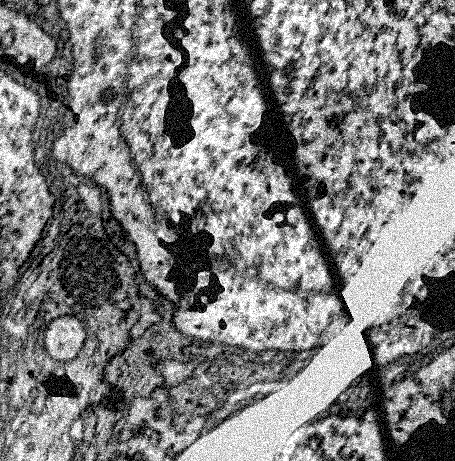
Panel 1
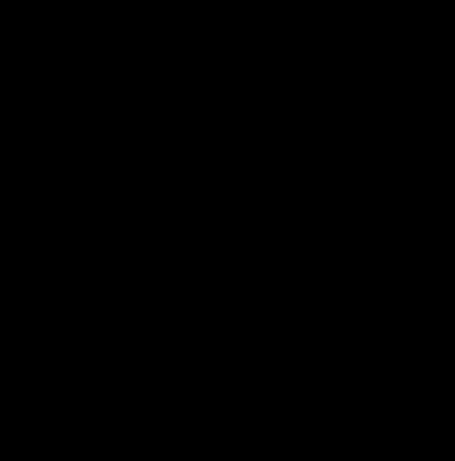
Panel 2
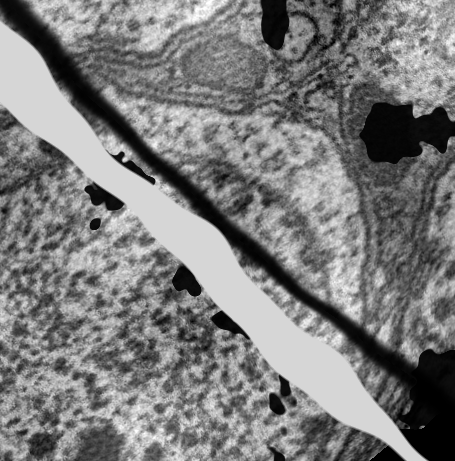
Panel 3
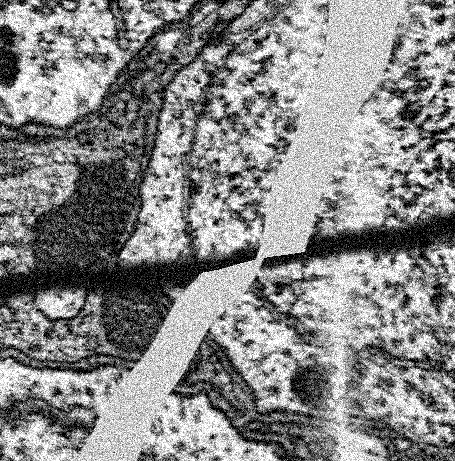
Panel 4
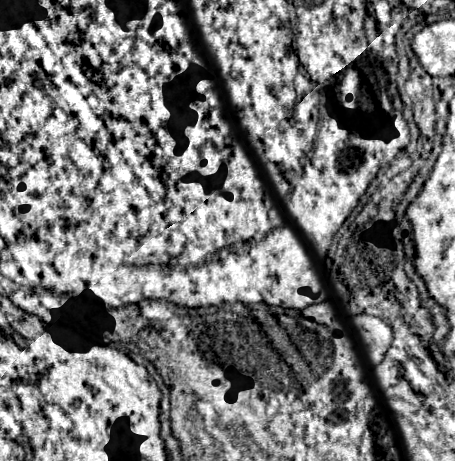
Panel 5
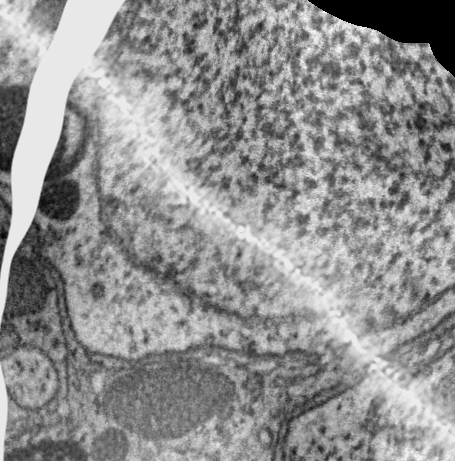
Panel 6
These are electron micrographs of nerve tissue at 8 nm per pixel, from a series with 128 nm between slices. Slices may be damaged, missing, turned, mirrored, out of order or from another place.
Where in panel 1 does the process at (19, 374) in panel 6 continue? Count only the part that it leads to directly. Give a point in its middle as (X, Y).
(61, 340)

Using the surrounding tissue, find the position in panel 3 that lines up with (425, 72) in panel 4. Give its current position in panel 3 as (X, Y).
(220, 460)

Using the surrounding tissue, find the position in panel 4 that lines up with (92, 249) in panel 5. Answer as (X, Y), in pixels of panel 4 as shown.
(243, 131)

